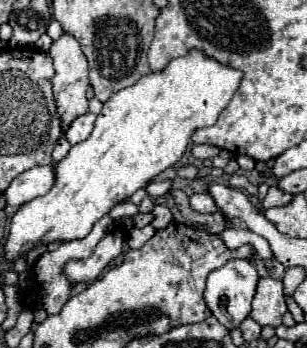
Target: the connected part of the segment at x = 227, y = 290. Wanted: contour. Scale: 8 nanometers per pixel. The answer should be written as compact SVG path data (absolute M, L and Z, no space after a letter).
M231 259L221 269L215 269L207 277L207 289L205 289L205 303L211 309L211 313L217 317L221 325L225 325L229 331L237 329L245 317L251 313L251 301L257 287L257 271L255 267L245 259Z

